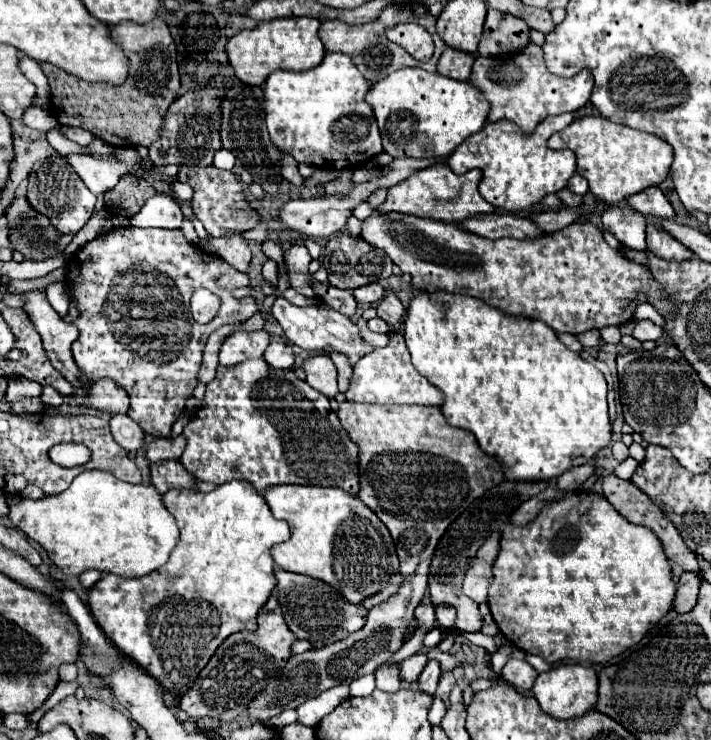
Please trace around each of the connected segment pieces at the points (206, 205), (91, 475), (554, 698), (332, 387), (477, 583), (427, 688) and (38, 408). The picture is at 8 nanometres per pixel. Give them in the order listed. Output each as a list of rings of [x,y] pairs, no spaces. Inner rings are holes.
[[[209,165],[209,167],[179,167],[177,181],[185,181],[187,185],[193,187],[193,213],[203,223],[203,227],[207,229],[207,233],[211,237],[223,237],[227,233],[243,233],[243,231],[253,229],[259,223],[259,219],[255,219],[255,209],[249,205],[243,185],[239,183],[237,175],[233,171],[223,171],[213,165]]]
[[[83,471],[61,495],[39,501],[21,497],[9,505],[15,529],[39,543],[65,575],[97,569],[125,579],[143,577],[167,563],[179,529],[153,485],[131,485],[107,471]]]
[[[559,665],[551,671],[545,671],[537,677],[533,685],[533,695],[539,701],[541,709],[557,719],[579,717],[591,709],[595,709],[597,699],[597,673],[585,665]]]
[[[327,355],[309,357],[303,363],[303,369],[307,373],[307,383],[315,391],[321,391],[329,399],[333,399],[339,393],[339,389],[337,389],[337,369]]]
[[[477,557],[471,559],[471,565],[465,571],[463,585],[461,585],[463,595],[471,597],[473,601],[485,601],[491,577],[493,575],[491,575],[491,565],[489,563],[485,563],[485,561],[477,559]]]
[[[429,661],[427,667],[423,669],[421,677],[419,677],[419,691],[427,693],[427,695],[435,695],[435,689],[437,689],[437,683],[439,683],[439,675],[441,675],[439,663],[437,661]]]
[[[39,397],[24,398],[17,403],[11,403],[10,413],[16,415],[43,413],[45,407]]]

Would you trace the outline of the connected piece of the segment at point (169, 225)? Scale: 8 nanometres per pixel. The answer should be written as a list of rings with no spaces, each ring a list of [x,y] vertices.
[[[153,195],[147,199],[143,209],[131,217],[135,227],[161,227],[161,229],[179,229],[183,223],[183,213],[179,205],[167,195]]]

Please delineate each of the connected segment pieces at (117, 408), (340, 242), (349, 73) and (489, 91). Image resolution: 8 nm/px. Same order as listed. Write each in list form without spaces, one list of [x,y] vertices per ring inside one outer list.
[[[99,379],[93,383],[91,391],[85,395],[87,405],[107,413],[127,413],[129,409],[129,395],[111,379]]]
[[[337,233],[327,241],[321,265],[329,271],[329,283],[337,289],[357,289],[365,283],[387,279],[393,273],[393,261],[383,249],[369,245],[363,237],[351,237],[347,233]]]
[[[327,53],[325,59],[309,71],[291,73],[291,71],[275,71],[263,87],[263,111],[265,123],[271,135],[273,145],[295,157],[297,163],[307,163],[315,167],[331,167],[331,169],[353,169],[373,155],[383,151],[381,135],[373,117],[371,107],[365,103],[365,93],[369,91],[371,83],[359,75],[357,67],[351,59],[343,53]]]
[[[529,43],[527,47],[523,47],[523,51],[513,53],[511,59],[477,55],[469,83],[475,85],[489,101],[489,123],[507,119],[513,121],[525,133],[531,133],[549,115],[573,113],[581,109],[589,101],[593,91],[593,75],[587,69],[583,69],[571,79],[549,73],[545,67],[543,49],[535,43]]]

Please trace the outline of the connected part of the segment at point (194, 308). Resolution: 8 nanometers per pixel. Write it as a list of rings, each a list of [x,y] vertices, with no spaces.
[[[207,289],[195,291],[191,297],[191,313],[197,323],[209,323],[219,311],[219,297]]]

